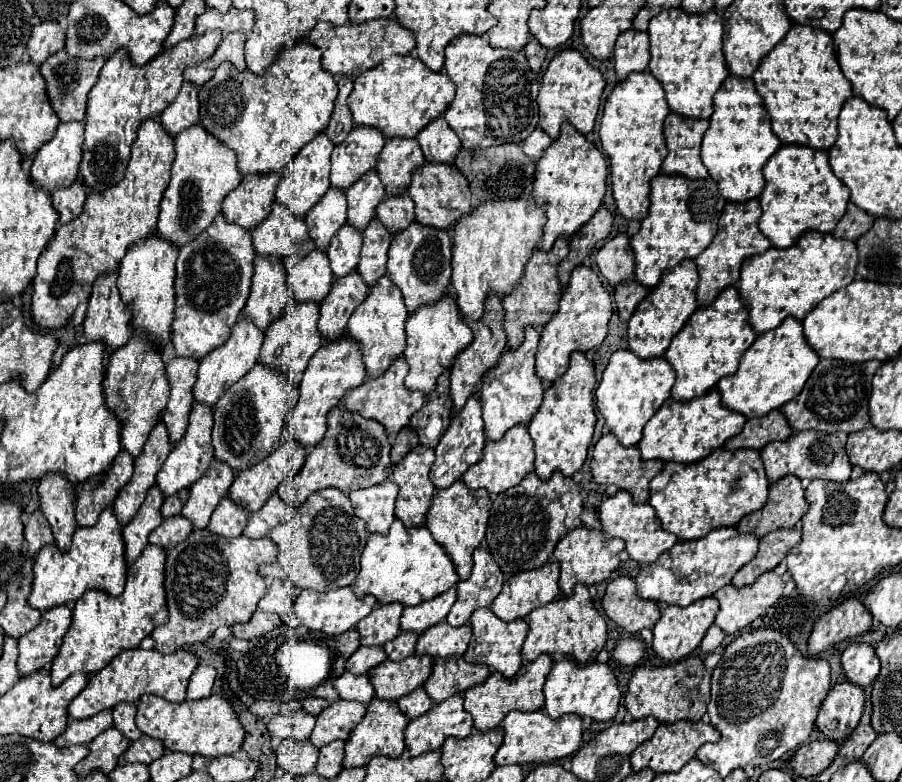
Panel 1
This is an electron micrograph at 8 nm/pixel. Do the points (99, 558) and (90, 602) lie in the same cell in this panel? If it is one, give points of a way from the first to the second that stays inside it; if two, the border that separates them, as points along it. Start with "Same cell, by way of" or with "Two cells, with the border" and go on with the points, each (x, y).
Two cells, with the border (71, 607), (89, 589), (104, 590), (104, 592), (112, 596), (119, 596), (124, 591), (126, 585), (129, 565)

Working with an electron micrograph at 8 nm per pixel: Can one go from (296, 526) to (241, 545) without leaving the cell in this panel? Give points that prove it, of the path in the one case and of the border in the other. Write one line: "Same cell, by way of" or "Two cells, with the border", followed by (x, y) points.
Two cells, with the border (264, 578), (260, 576), (258, 566), (275, 562), (278, 555), (278, 545), (268, 536)

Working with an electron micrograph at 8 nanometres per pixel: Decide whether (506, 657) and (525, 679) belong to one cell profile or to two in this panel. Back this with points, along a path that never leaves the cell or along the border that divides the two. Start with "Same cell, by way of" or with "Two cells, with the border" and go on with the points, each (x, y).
Two cells, with the border (491, 671), (500, 672), (500, 674), (504, 674), (504, 676), (511, 678), (518, 673), (518, 670), (521, 668), (521, 665), (523, 665), (524, 661)

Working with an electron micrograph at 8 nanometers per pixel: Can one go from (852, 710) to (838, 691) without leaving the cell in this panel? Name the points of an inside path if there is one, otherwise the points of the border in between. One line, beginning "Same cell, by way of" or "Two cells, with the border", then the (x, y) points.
Same cell, by way of (856, 708)

